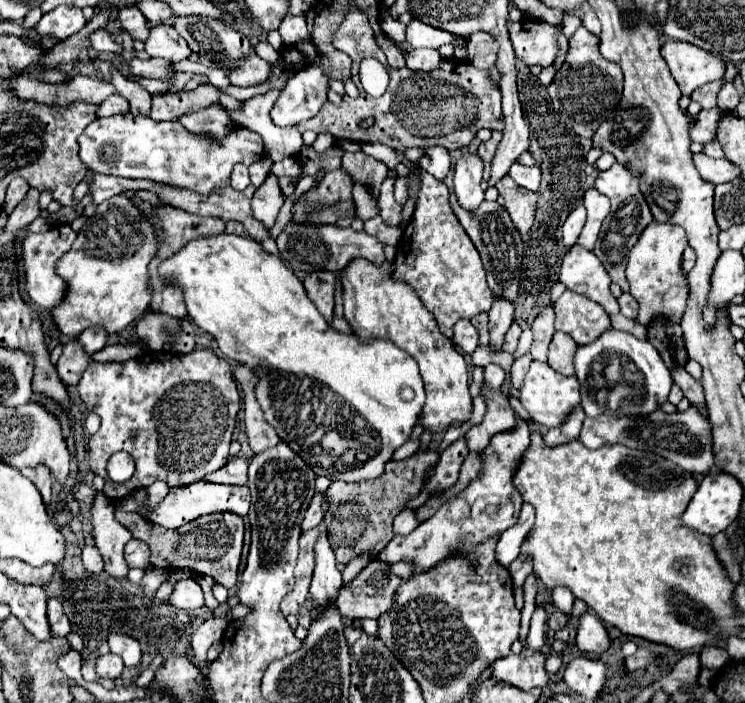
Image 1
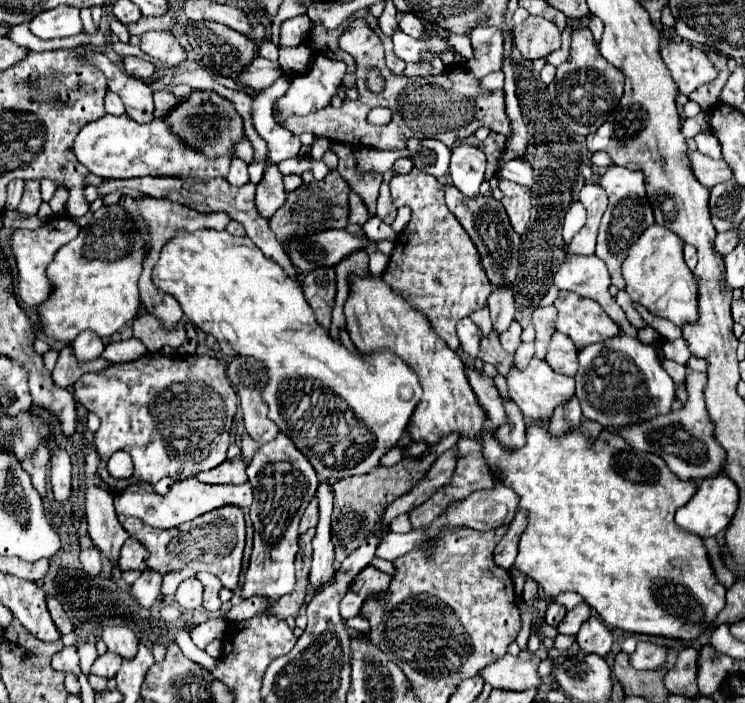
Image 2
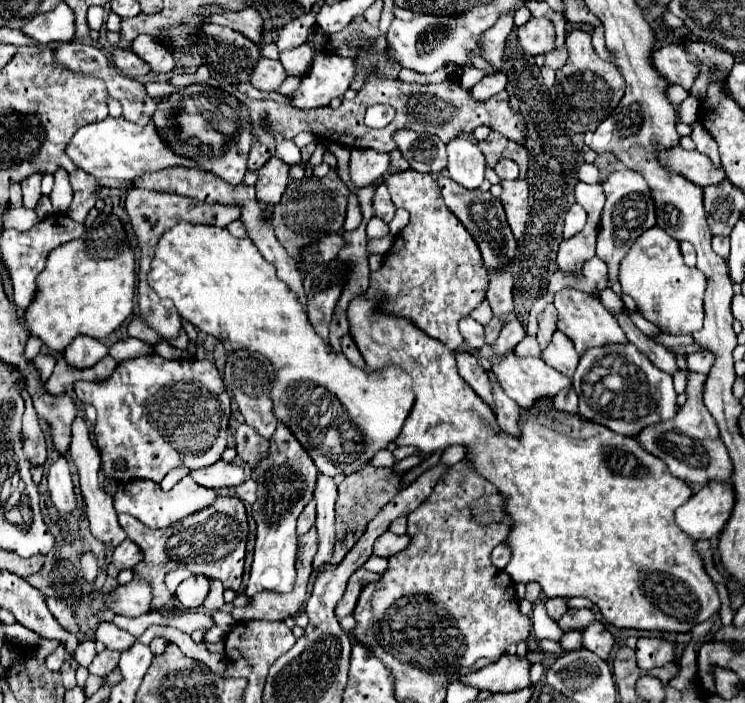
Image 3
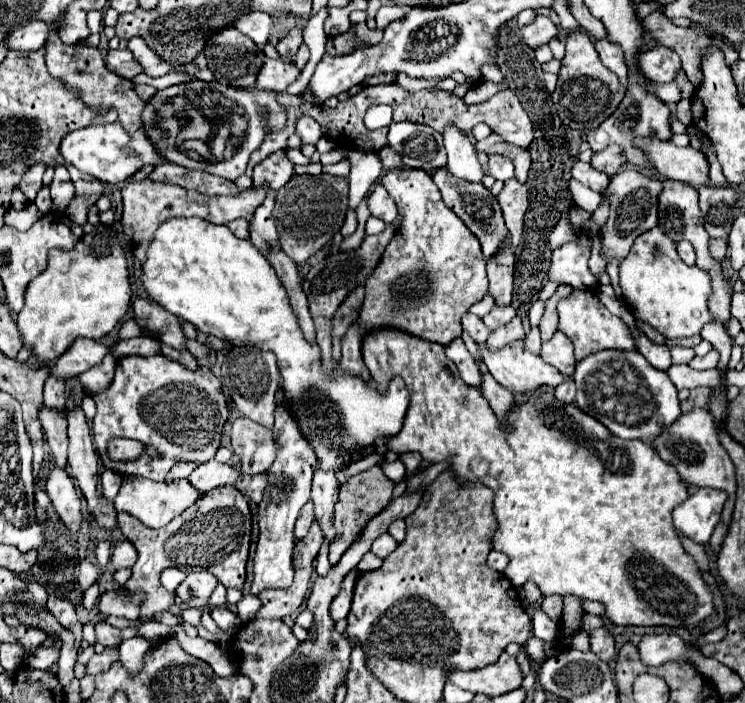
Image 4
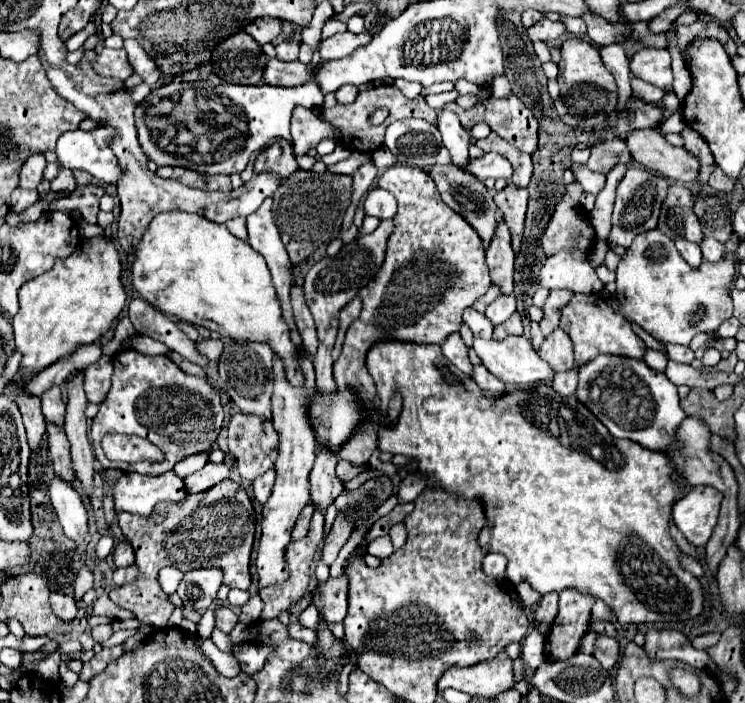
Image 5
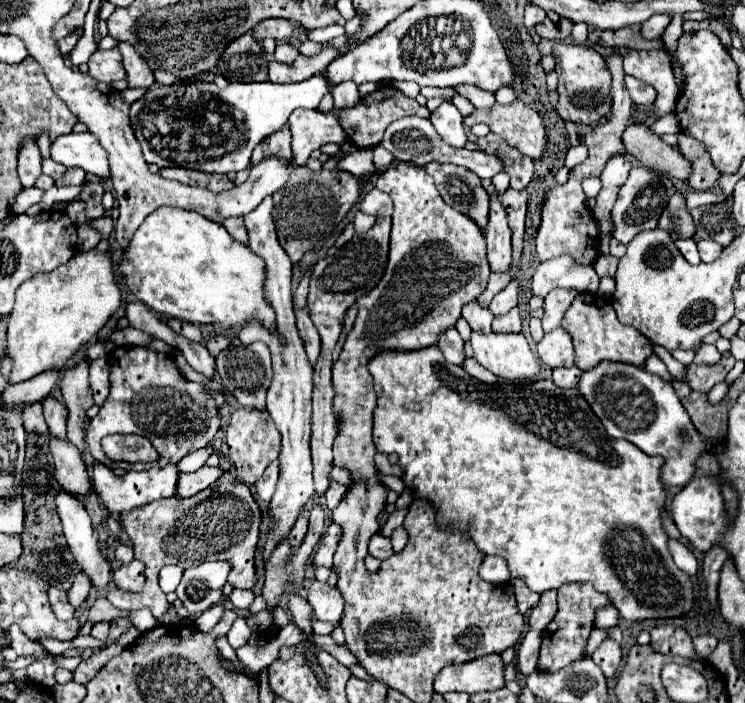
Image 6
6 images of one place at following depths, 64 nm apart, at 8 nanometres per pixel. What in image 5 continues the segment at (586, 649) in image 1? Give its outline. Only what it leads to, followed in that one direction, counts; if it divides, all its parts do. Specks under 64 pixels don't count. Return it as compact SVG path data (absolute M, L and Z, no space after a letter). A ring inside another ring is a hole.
M598 634L596 636L596 644L594 644L594 656L600 660L600 664L604 668L612 668L618 658L620 658L620 648L618 648L618 642L606 634Z

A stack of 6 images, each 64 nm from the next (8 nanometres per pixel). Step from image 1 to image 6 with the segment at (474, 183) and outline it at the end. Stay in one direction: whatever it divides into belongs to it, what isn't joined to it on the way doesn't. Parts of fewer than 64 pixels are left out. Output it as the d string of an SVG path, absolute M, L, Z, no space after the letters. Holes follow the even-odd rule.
M444 102L438 106L438 110L432 112L430 122L434 124L434 128L438 130L438 134L442 136L442 140L446 144L450 144L452 148L464 148L468 138L466 138L466 130L462 124L462 114L458 112L458 108L452 102Z

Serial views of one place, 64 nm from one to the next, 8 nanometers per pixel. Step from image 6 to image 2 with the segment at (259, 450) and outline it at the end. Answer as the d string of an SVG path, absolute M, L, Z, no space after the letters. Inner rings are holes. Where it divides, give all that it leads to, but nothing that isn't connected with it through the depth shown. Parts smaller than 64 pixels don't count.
M244 434L242 436L242 456L244 456L244 460L248 462L254 454L256 454L256 450L260 448L260 444L256 444L248 434Z

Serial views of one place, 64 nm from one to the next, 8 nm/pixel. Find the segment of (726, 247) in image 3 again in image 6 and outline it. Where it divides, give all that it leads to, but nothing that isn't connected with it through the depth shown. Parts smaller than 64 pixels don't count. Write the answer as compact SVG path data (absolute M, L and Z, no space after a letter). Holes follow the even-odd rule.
M700 240L700 242L698 242L698 250L700 250L702 262L714 262L714 260L720 256L722 246L716 244L714 240Z

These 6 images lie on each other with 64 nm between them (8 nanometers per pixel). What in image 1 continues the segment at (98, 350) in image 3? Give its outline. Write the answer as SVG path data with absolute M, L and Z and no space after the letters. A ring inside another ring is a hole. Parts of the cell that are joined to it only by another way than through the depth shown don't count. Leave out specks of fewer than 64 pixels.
M92 326L92 328L84 330L84 332L78 336L78 340L84 344L84 350L86 350L88 354L94 354L94 352L102 350L102 348L106 346L108 338L110 338L110 334L108 334L104 328L98 328L98 326Z

